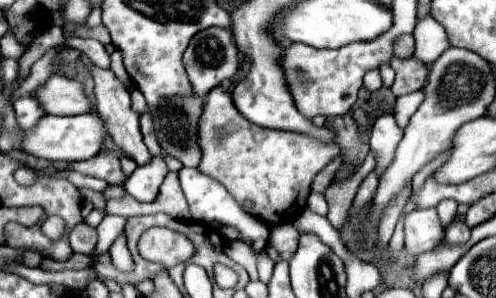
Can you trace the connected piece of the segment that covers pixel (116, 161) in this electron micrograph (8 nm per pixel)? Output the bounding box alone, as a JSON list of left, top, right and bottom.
[67,150,127,186]

